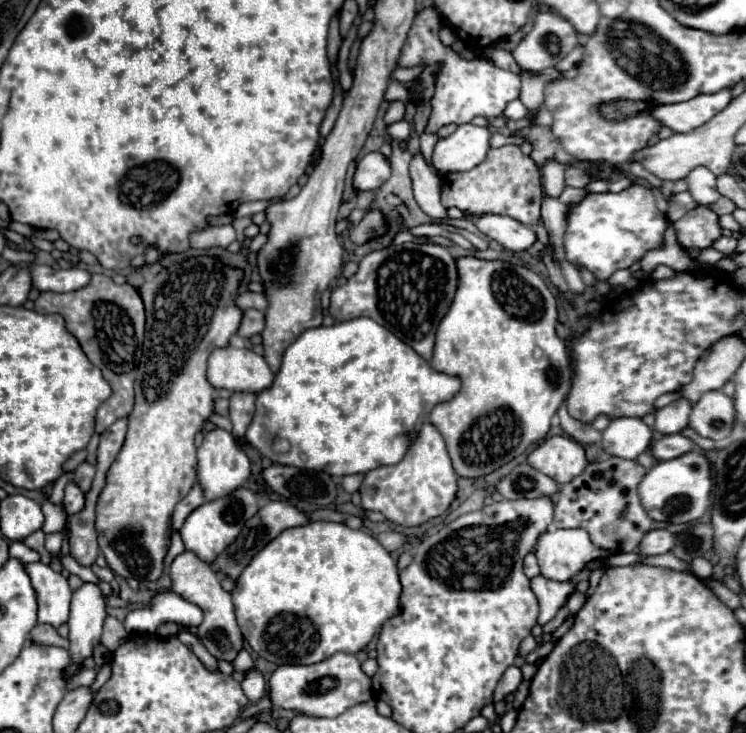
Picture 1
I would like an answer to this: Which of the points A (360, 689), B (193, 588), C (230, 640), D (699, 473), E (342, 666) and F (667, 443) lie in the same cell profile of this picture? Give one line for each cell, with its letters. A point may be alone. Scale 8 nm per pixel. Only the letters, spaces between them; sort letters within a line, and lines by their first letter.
A E
B C
D
F

